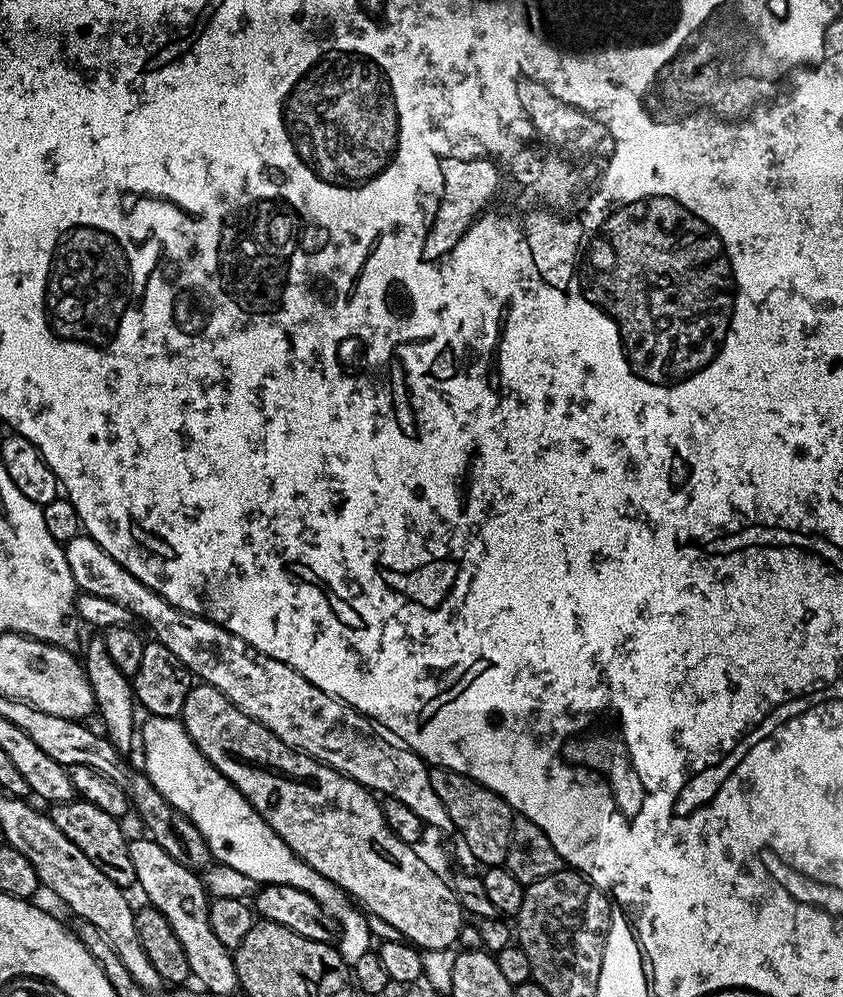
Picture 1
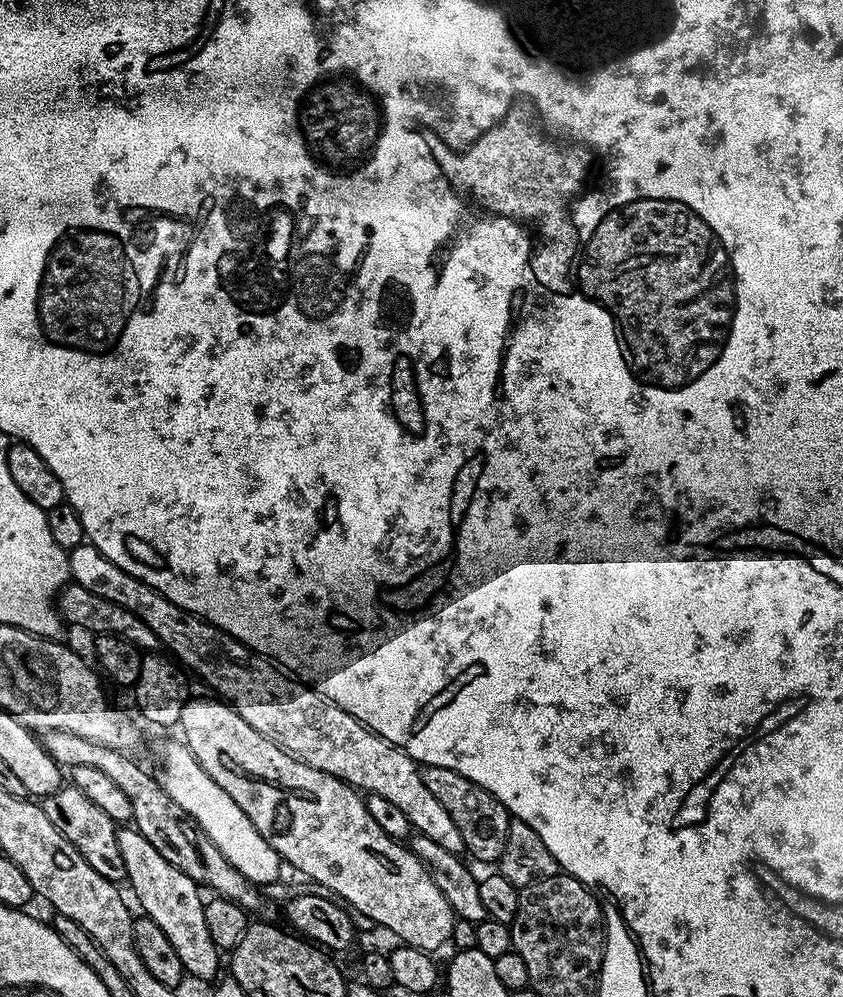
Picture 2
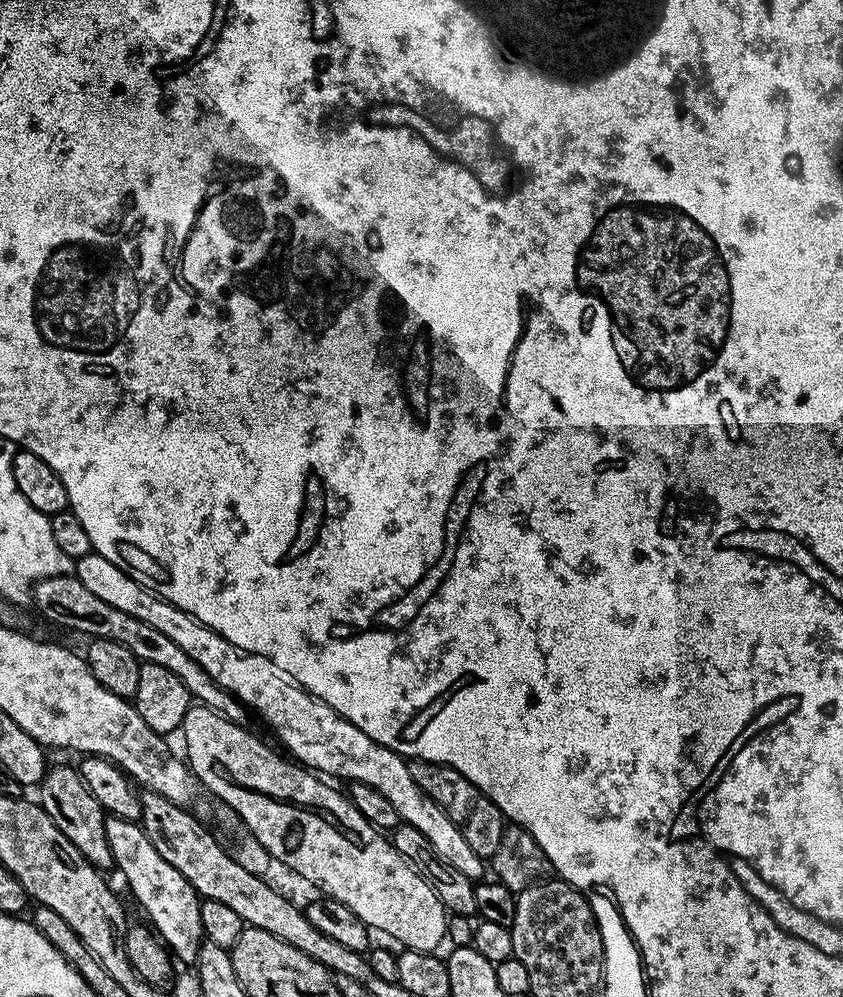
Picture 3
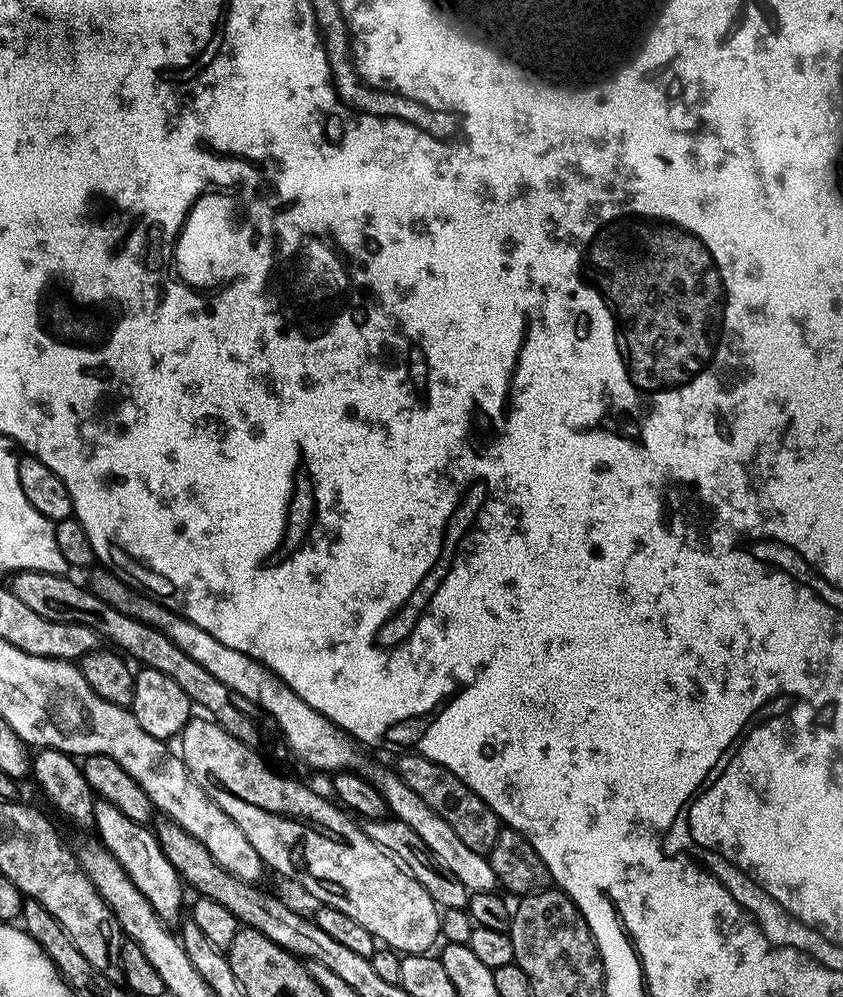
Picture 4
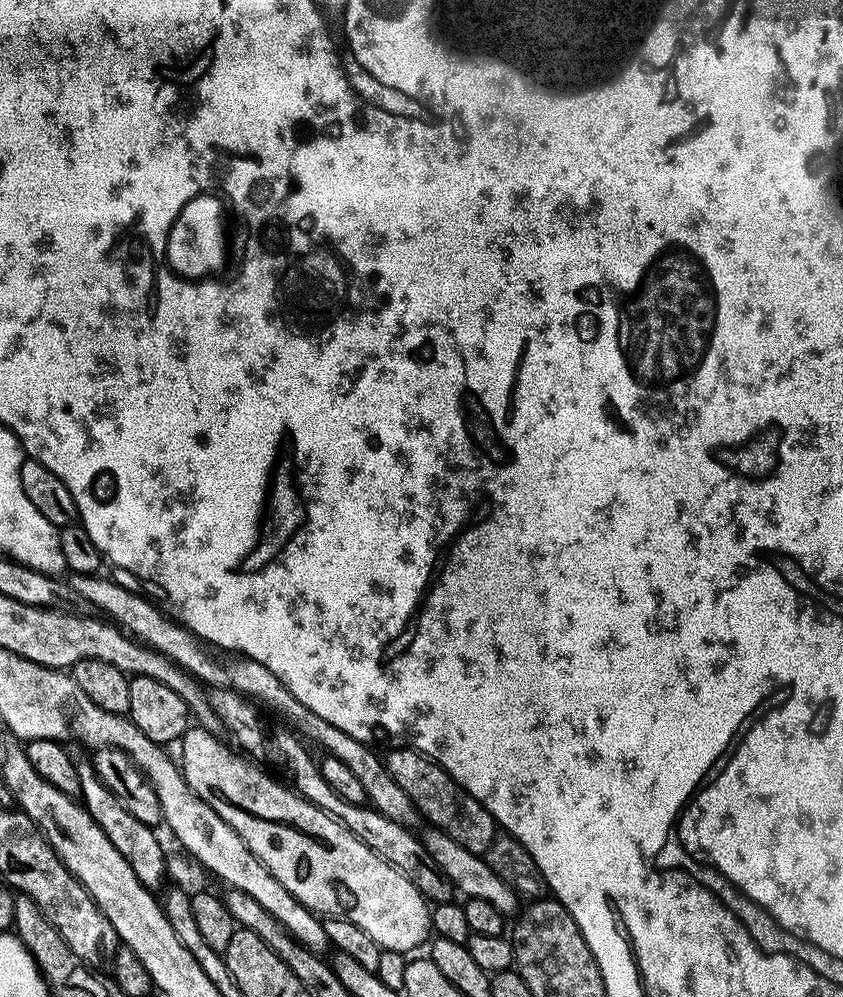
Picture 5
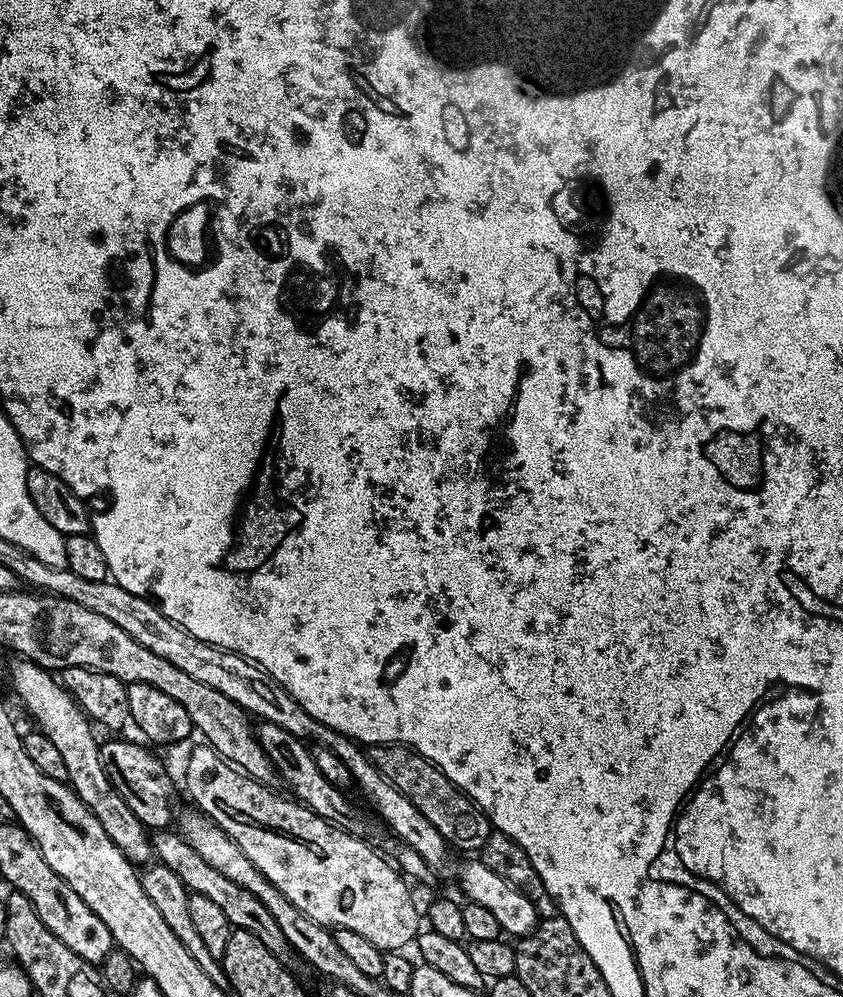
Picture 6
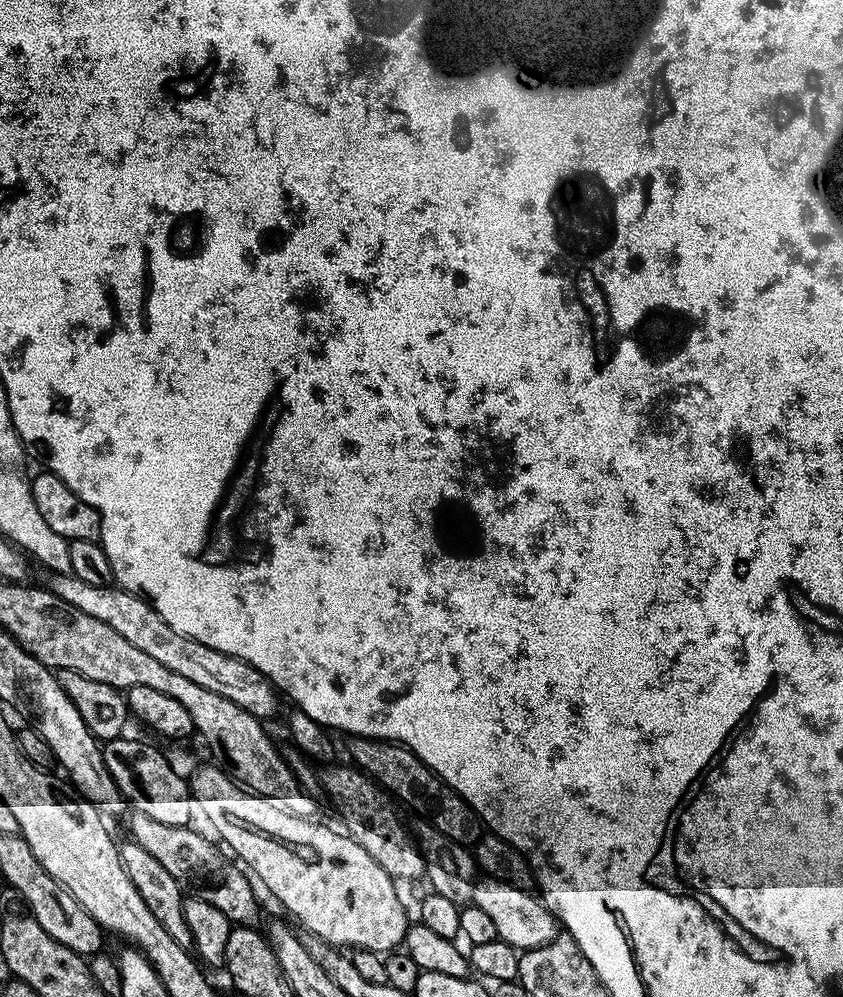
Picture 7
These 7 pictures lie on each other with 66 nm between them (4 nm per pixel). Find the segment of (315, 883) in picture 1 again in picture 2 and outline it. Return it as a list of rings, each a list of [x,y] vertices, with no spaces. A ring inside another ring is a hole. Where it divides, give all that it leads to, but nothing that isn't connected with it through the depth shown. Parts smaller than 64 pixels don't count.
[[[183,743],[165,746],[164,769],[158,772],[158,779],[166,794],[170,794],[170,798],[174,798],[182,810],[186,810],[197,828],[206,833],[218,850],[222,850],[230,866],[237,868],[251,884],[265,886],[279,878],[282,861],[274,846],[270,846],[270,842],[266,842],[266,838],[254,830],[254,822],[242,814],[242,806],[238,806],[238,802],[234,802],[234,798],[230,798],[230,794],[226,794],[226,790],[222,790],[222,786],[218,786],[210,774],[206,774],[206,770],[202,770],[198,758],[194,758]]]

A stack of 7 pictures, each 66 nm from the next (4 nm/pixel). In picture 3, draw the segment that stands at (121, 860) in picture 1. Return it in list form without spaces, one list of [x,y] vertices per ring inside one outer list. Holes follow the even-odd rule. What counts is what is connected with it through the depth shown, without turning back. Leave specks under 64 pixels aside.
[[[53,763],[44,773],[38,791],[40,807],[44,809],[50,822],[54,822],[54,826],[58,826],[58,830],[62,830],[62,834],[66,834],[66,838],[70,838],[70,842],[78,846],[82,858],[86,858],[98,869],[111,869],[113,862],[110,842],[106,840],[106,813],[102,806],[98,806],[98,798],[94,798],[94,794],[86,790],[86,782],[82,782],[79,771],[73,765],[71,768],[68,764]]]

